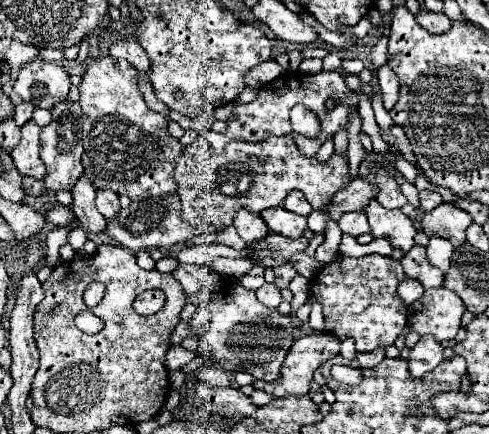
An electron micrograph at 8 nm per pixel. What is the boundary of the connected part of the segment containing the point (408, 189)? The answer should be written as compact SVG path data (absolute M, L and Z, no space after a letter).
M394 170L394 174L398 176L398 184L402 186L402 192L404 192L404 196L408 198L408 204L412 204L416 210L420 210L420 202L418 202L418 190L412 186L412 184L408 184L402 176L400 176L400 172L398 170Z

